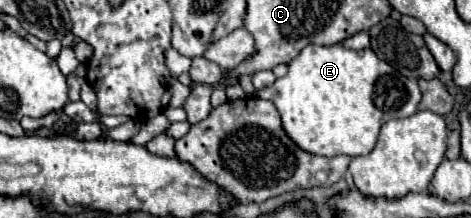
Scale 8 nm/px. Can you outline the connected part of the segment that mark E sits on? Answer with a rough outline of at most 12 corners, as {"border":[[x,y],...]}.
{"border":[[308,44],[258,92],[304,152],[362,156],[420,88],[372,48]]}

